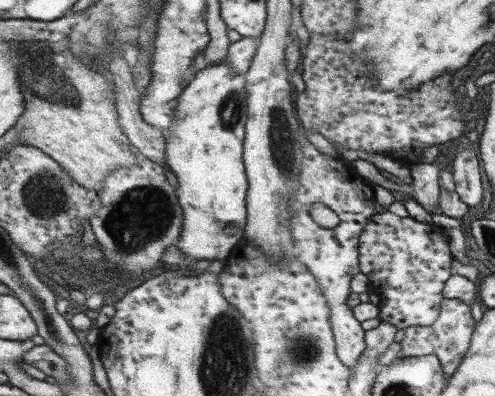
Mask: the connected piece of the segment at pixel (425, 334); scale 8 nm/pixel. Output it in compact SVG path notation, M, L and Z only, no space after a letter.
M458 298L448 299L444 301L440 309L439 320L436 320L435 324L430 326L411 326L404 329L404 338L400 344L402 344L402 355L424 356L428 354L434 354L438 356L440 364L442 364L442 372L449 378L451 374L462 363L466 351L468 351L468 345L470 345L470 339L472 339L472 331L476 327L476 322L472 318L471 306L464 305Z

